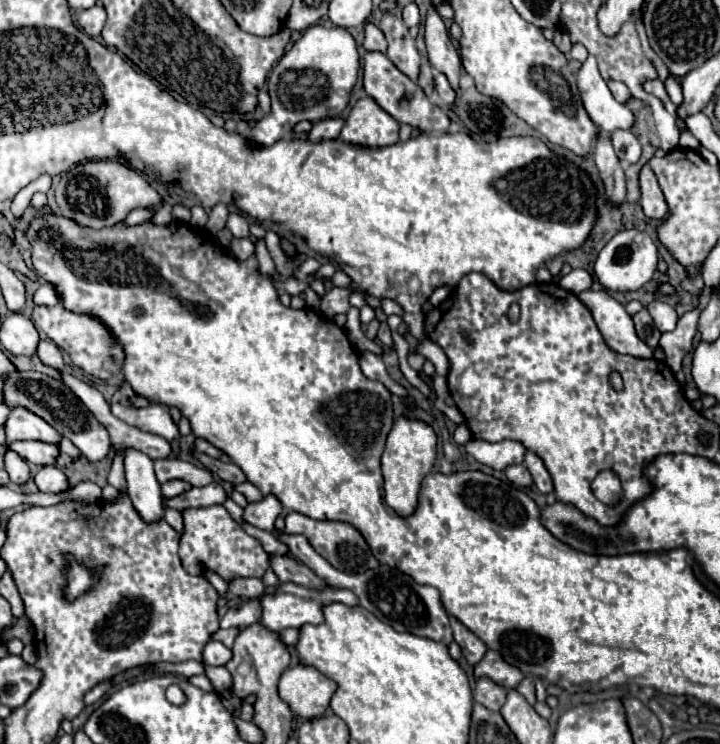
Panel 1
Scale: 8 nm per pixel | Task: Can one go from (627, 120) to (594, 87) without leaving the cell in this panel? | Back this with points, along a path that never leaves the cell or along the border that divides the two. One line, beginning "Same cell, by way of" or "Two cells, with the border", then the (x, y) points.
Same cell, by way of (608, 104)

